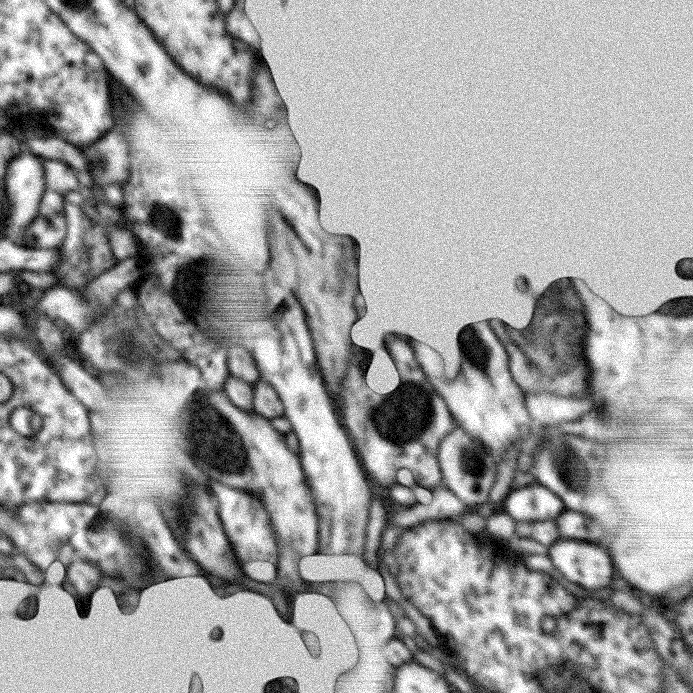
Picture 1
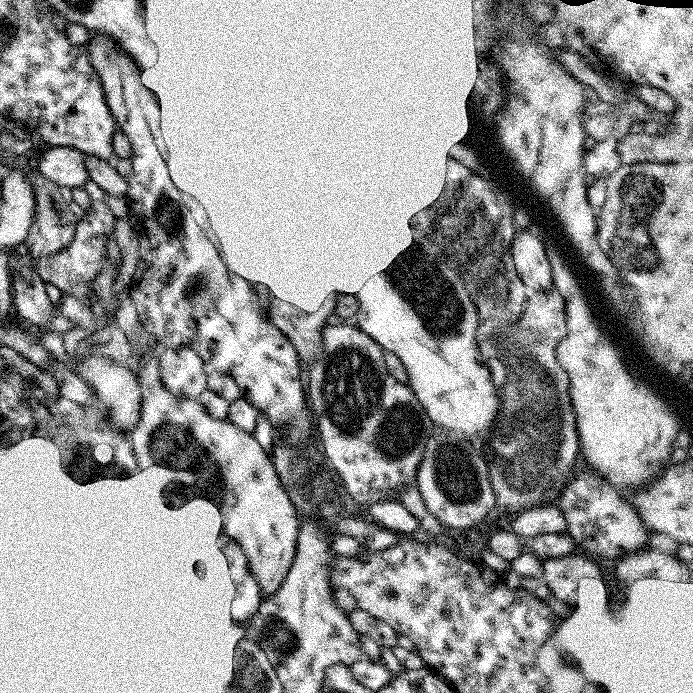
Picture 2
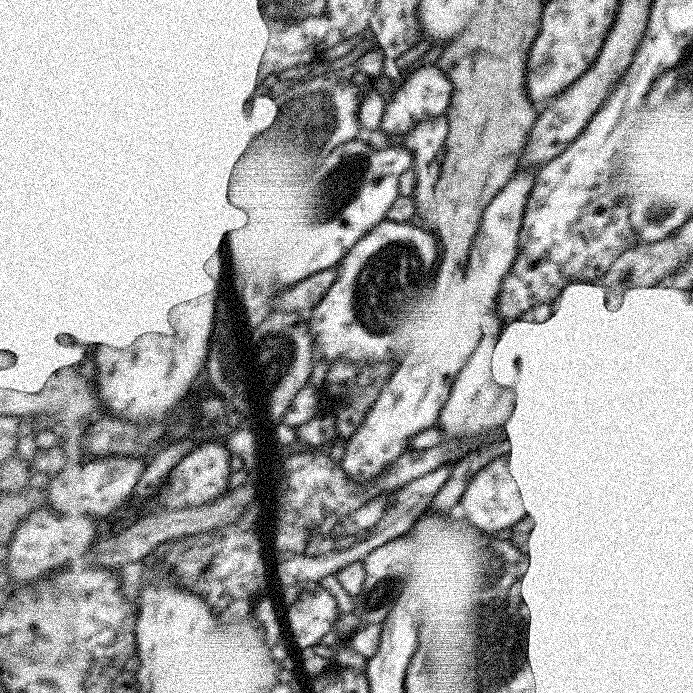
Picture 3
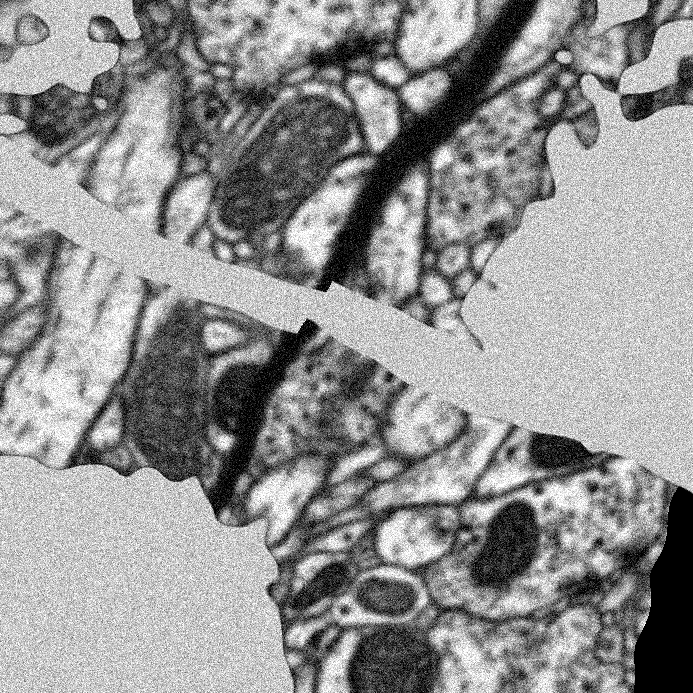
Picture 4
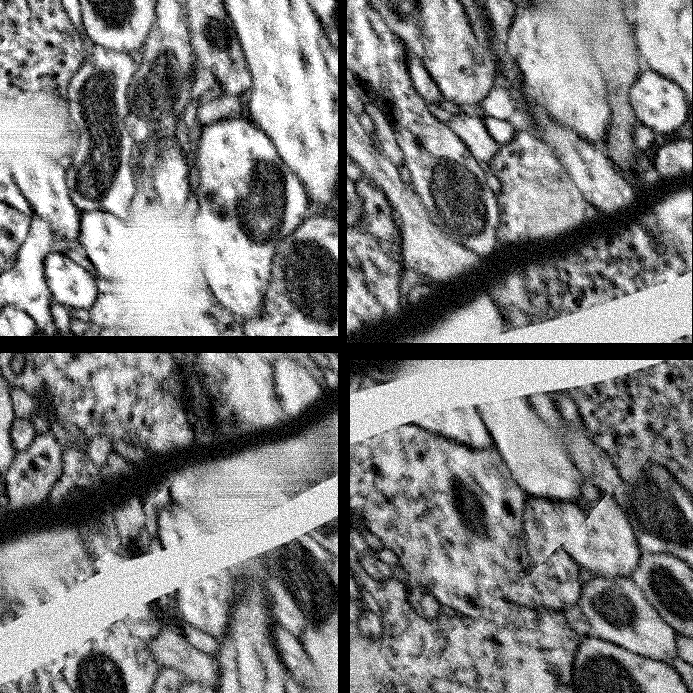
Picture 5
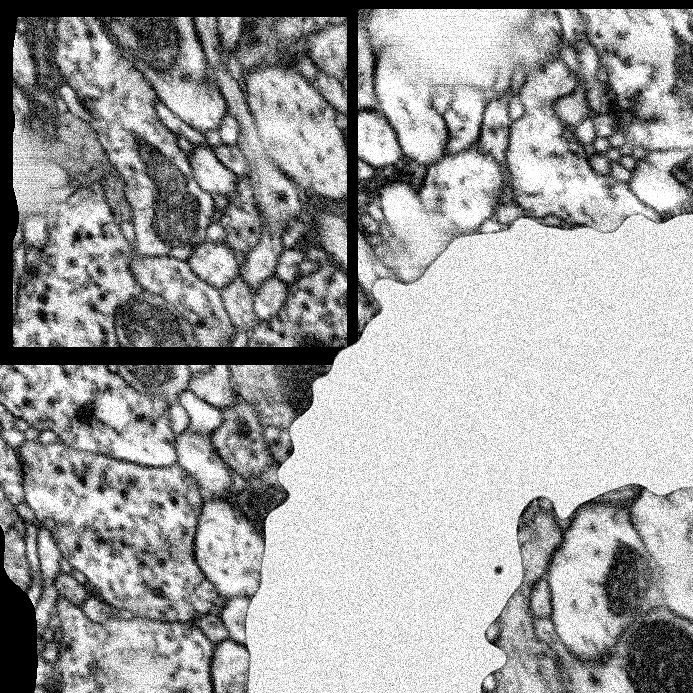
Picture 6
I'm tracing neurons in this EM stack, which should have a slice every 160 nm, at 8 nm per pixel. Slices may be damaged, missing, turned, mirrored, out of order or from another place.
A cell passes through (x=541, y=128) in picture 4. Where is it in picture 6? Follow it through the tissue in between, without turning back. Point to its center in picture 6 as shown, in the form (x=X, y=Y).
(x=242, y=221)

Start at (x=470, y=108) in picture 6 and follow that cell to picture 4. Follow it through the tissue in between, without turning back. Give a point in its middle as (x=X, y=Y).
(x=377, y=110)

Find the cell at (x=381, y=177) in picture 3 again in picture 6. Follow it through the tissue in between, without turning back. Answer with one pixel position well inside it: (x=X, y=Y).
(x=459, y=192)

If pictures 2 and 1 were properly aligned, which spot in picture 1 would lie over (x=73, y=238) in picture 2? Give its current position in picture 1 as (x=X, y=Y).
(x=70, y=239)

